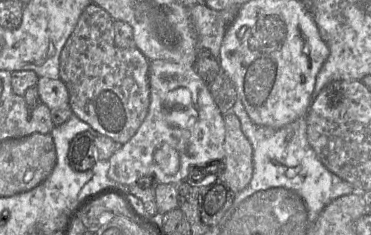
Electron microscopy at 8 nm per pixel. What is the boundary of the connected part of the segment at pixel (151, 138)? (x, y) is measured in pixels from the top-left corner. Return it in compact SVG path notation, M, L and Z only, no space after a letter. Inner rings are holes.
M153 60L149 63L149 87L150 87L150 104L148 108L148 113L140 125L137 132L133 135L133 137L124 144L121 144L118 150L110 157L109 161L109 170L108 177L118 183L119 185L131 185L137 183L141 177L149 177L152 180L151 186L154 183L170 183L170 184L179 184L185 181L186 177L189 173L189 167L195 165L203 165L209 163L211 161L221 161L225 156L225 148L224 148L224 139L225 139L225 123L224 123L224 115L216 105L210 91L208 88L208 84L198 75L194 65L189 64L179 64L168 60ZM178 87L186 87L190 90L192 95L193 103L197 109L197 117L194 123L186 128L181 128L178 126L174 126L167 122L166 116L164 114L164 98L168 92L174 90Z

